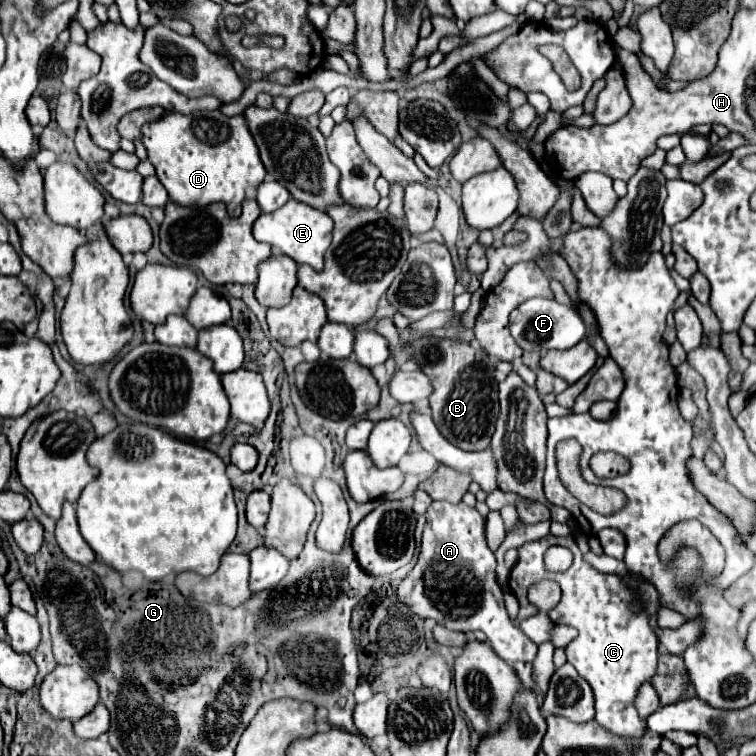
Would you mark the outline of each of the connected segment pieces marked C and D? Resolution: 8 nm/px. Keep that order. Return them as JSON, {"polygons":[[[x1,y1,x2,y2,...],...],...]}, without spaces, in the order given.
{"polygons":[[[546,535,536,541,528,541,522,547,526,551,544,551,550,545,564,545,574,553,574,563,566,573,548,573,548,571,510,571,510,589,520,601,518,621,524,621,538,613,538,609,526,599,526,591,532,583,538,583,542,579,554,579,562,587,562,599,560,603,548,611,548,617,552,623,562,623,578,629,578,637,566,647,568,663,576,667,580,677,584,677,596,697,596,721,606,727,608,731,622,735,622,737,642,737,644,733,644,721,638,717,638,711,634,709,634,697,642,683,650,681,650,677,656,673,656,647,658,639,654,637,654,631,648,623,646,609,642,613,634,615,630,611,630,591,616,575,600,573,592,565,586,565,582,551,578,549,576,541,570,537,554,537]],[[168,111,160,121,142,127,142,143,150,163,156,167,156,177,166,187,170,199,182,207,202,207,220,201,232,217,238,217,246,187,258,187,266,175,242,115,226,117,220,111,182,115]]]}

